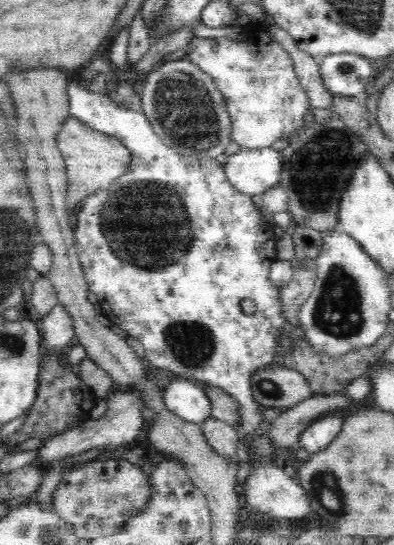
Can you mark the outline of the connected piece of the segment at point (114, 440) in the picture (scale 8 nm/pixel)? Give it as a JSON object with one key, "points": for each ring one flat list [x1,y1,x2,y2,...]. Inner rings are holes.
{"points":[[115,388,111,396,106,399,106,412,102,417,96,420,85,420,81,425,68,428,62,434,55,434,40,448,35,449,38,464,46,466,51,460,60,461,65,457,79,455,91,449,115,449,133,441,139,435,139,431,147,426,141,414,145,408,145,402,141,400,137,390]]}

